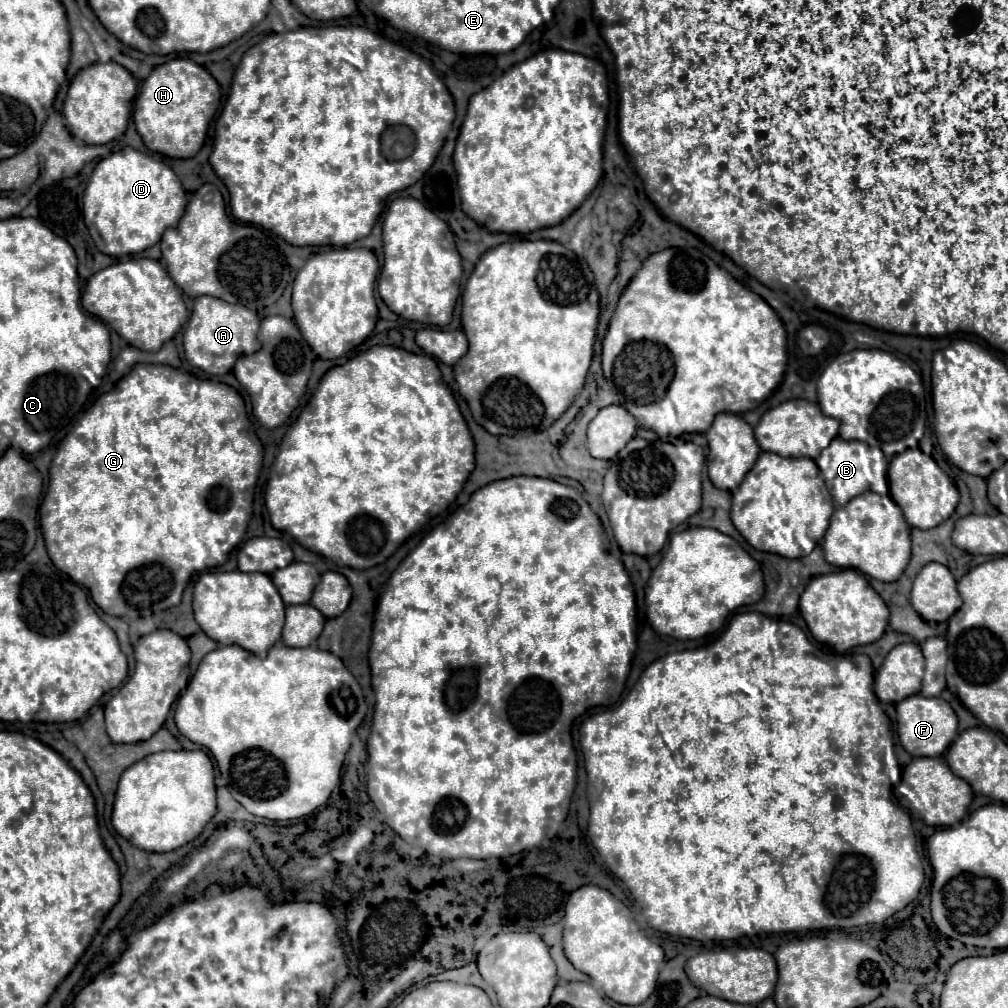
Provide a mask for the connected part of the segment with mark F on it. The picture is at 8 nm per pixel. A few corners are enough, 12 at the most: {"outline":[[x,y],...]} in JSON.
{"outline":[[942,698],[896,704],[898,738],[912,757],[937,757],[958,734]]}

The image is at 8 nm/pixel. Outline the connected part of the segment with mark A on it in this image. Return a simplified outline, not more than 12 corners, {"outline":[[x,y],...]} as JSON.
{"outline":[[198,296],[184,330],[186,360],[228,374],[260,350],[260,318]]}

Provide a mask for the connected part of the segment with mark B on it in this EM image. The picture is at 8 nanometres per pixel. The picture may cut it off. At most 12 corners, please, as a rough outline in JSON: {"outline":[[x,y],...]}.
{"outline":[[834,438],[816,459],[832,500],[888,494],[888,458]]}

